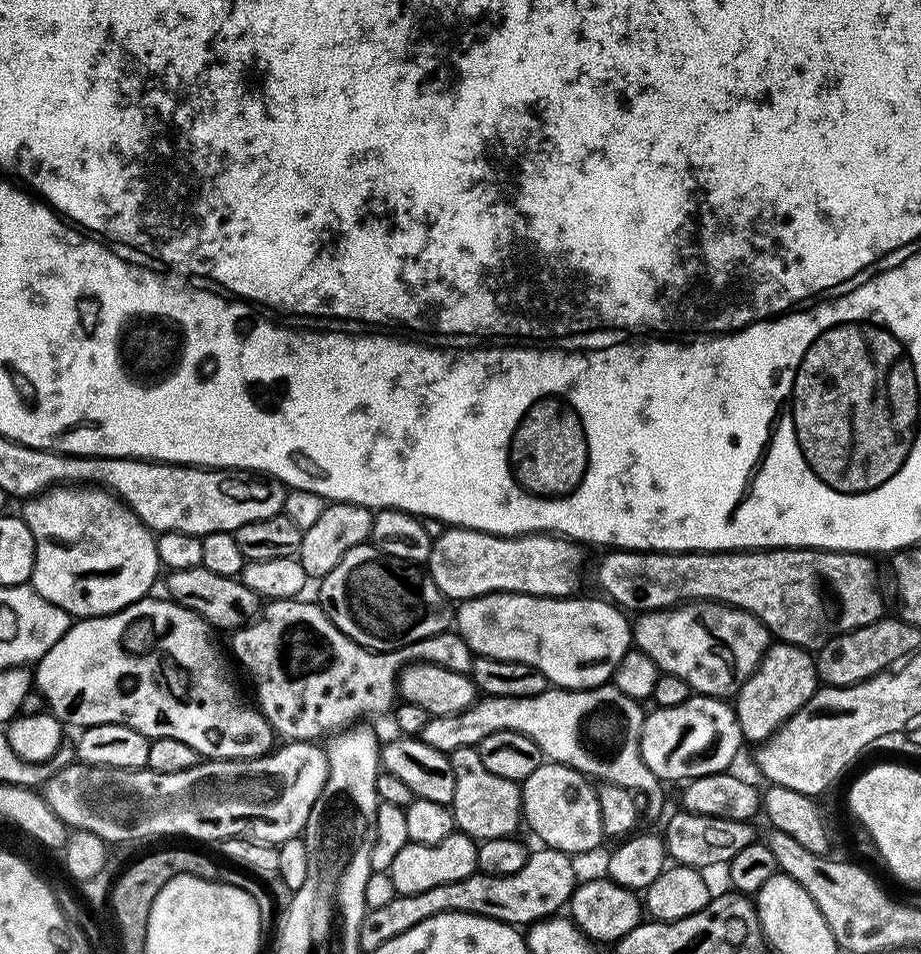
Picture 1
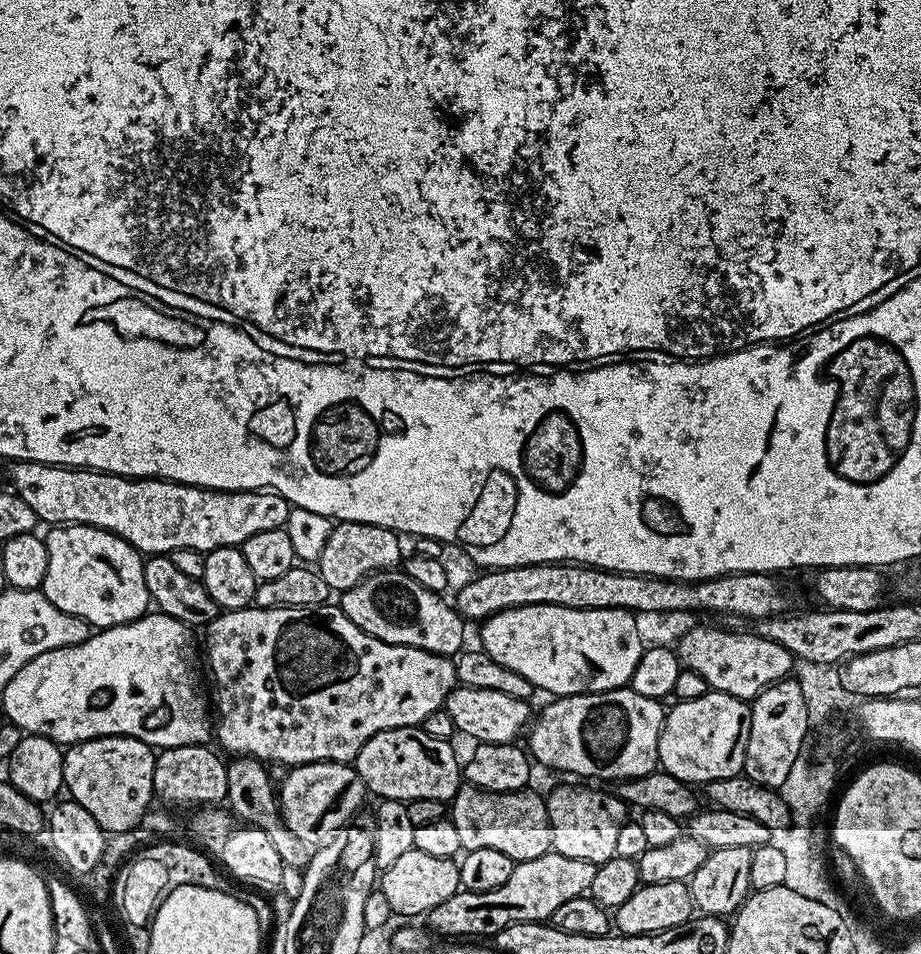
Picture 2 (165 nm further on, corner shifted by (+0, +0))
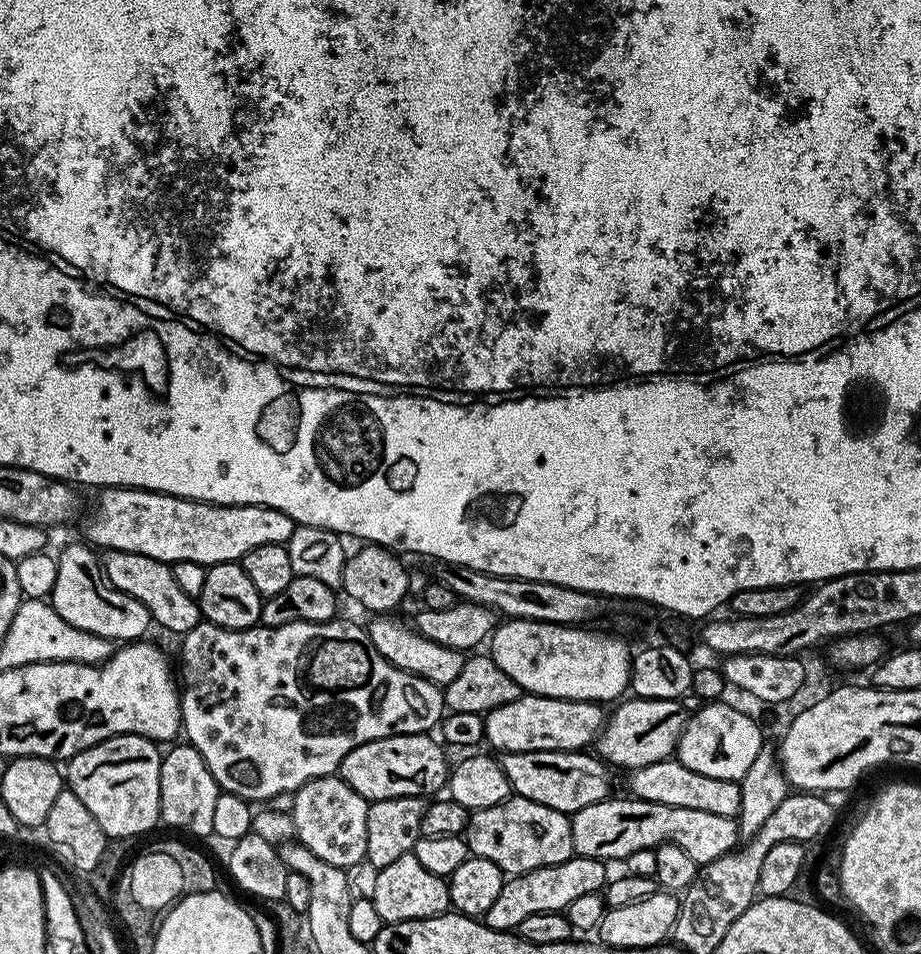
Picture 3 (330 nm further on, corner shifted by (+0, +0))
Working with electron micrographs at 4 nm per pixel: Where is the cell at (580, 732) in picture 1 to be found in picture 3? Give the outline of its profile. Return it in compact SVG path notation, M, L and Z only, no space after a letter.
M625 699L613 707L617 708L605 719L604 729L596 737L594 745L600 759L617 769L635 770L669 759L675 753L682 730L688 724L689 713L680 712L680 700L631 699Z

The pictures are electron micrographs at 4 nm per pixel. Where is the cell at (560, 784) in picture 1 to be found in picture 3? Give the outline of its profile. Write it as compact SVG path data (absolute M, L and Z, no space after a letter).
M616 799L594 802L594 806L586 806L586 810L571 813L572 851L575 855L605 862L622 862L634 854L634 850L677 844L699 866L714 862L714 858L722 858L727 852L733 851L741 839L737 821L731 816L706 814L706 810L686 810L649 800Z

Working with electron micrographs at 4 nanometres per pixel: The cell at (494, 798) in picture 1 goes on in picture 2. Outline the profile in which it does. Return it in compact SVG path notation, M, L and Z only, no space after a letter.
M461 783L450 801L450 819L454 830L458 830L461 849L464 852L502 850L502 854L517 862L553 851L552 827L548 821L545 797L532 791L488 792L470 783Z

